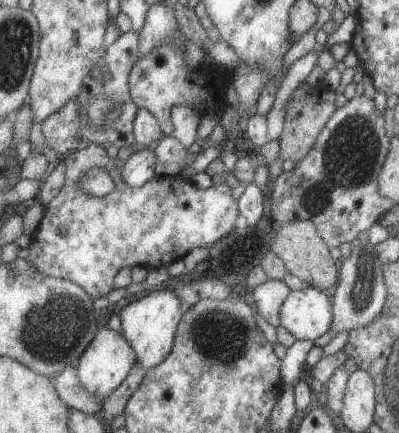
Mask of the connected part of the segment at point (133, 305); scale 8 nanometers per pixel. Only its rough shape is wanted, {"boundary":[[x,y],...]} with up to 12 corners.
{"boundary":[[151,290],[121,314],[121,333],[144,369],[173,350],[183,316],[170,290]]}

